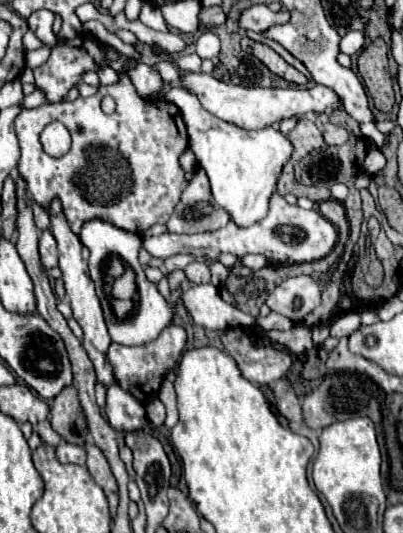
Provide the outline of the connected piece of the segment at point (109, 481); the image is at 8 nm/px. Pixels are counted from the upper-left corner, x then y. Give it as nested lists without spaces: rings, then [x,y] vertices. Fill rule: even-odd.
[[[85,445],[85,451],[87,451],[87,469],[91,473],[91,477],[95,479],[95,483],[105,491],[107,499],[109,499],[109,509],[111,509],[111,515],[115,517],[115,509],[117,509],[117,489],[115,489],[115,477],[109,469],[109,463],[107,459],[103,457],[101,449],[95,447],[95,445]]]

